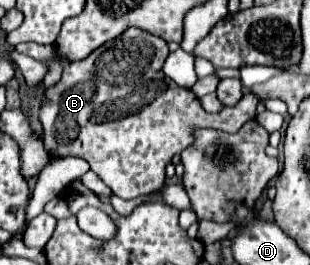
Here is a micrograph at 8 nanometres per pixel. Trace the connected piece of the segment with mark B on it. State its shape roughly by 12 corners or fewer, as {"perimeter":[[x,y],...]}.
{"perimeter":[[130,27],[44,89],[50,157],[120,199],[164,185],[194,127],[234,133],[258,97],[204,111]]}

